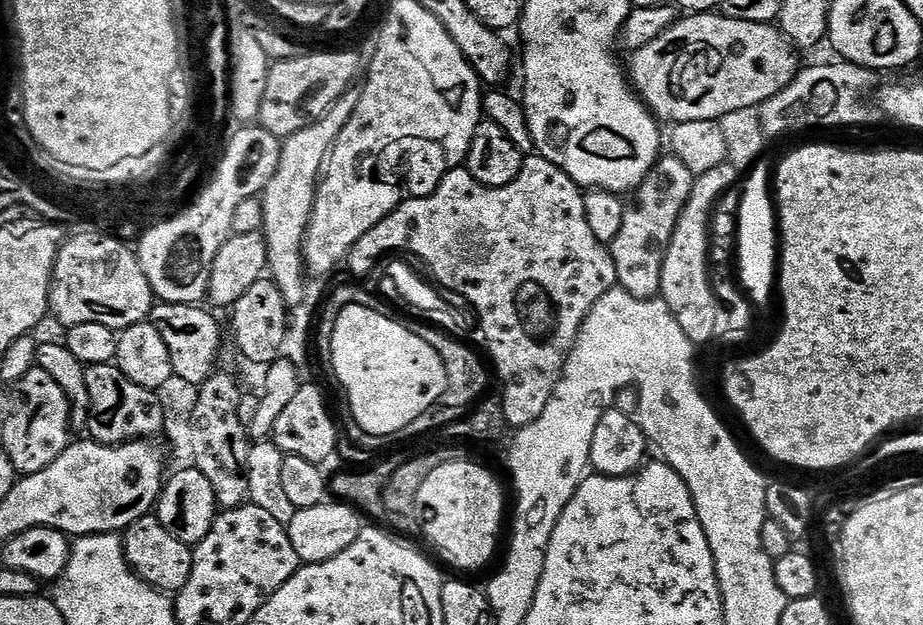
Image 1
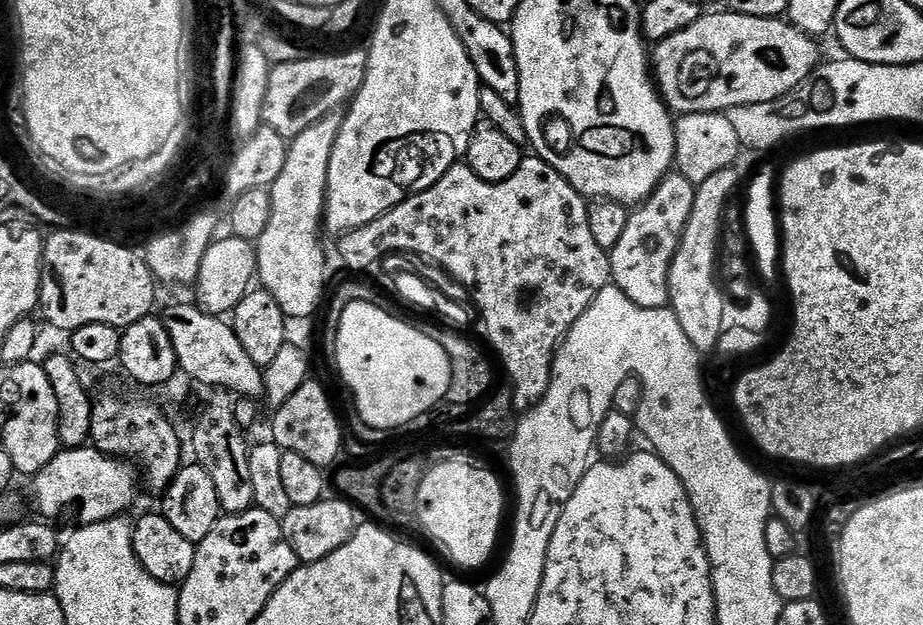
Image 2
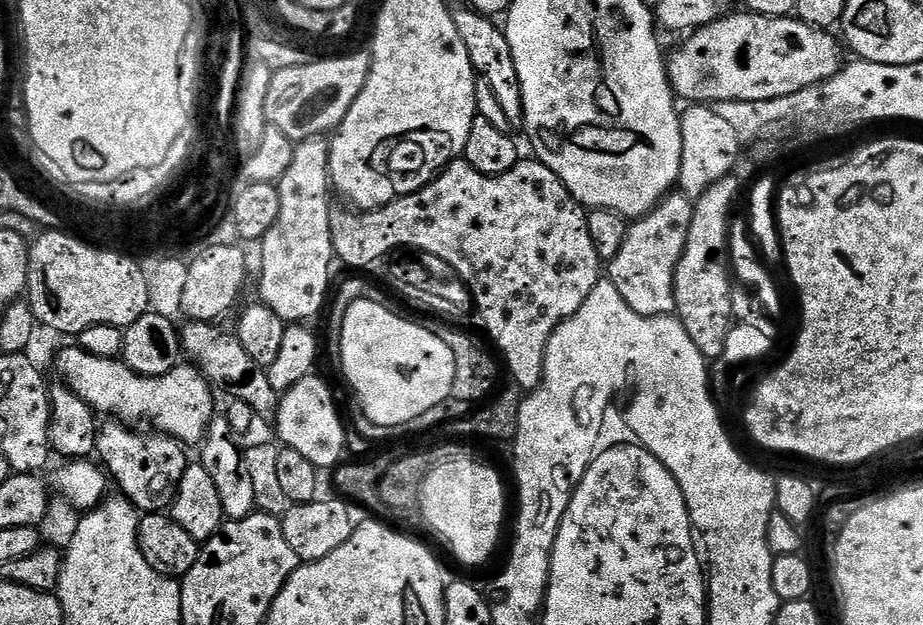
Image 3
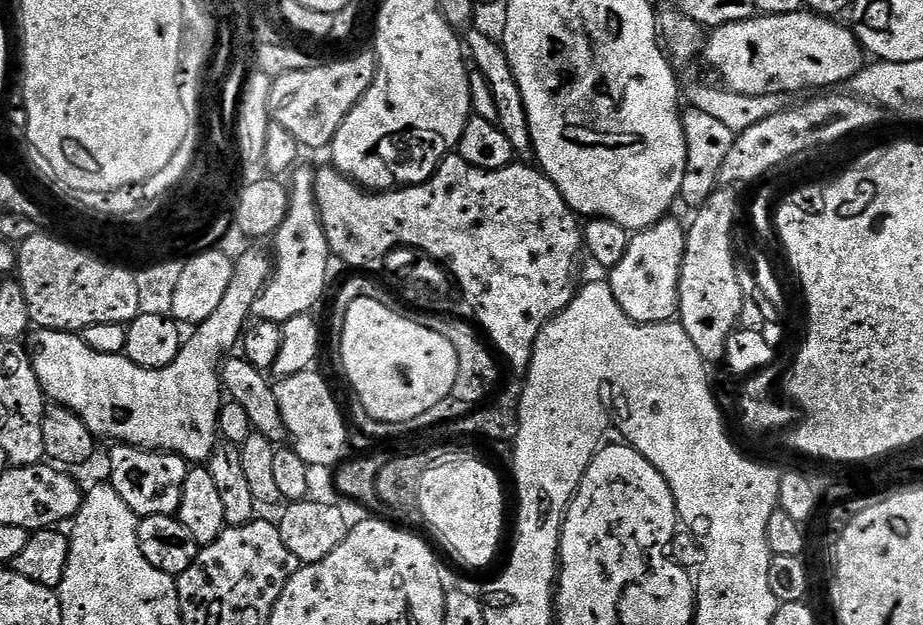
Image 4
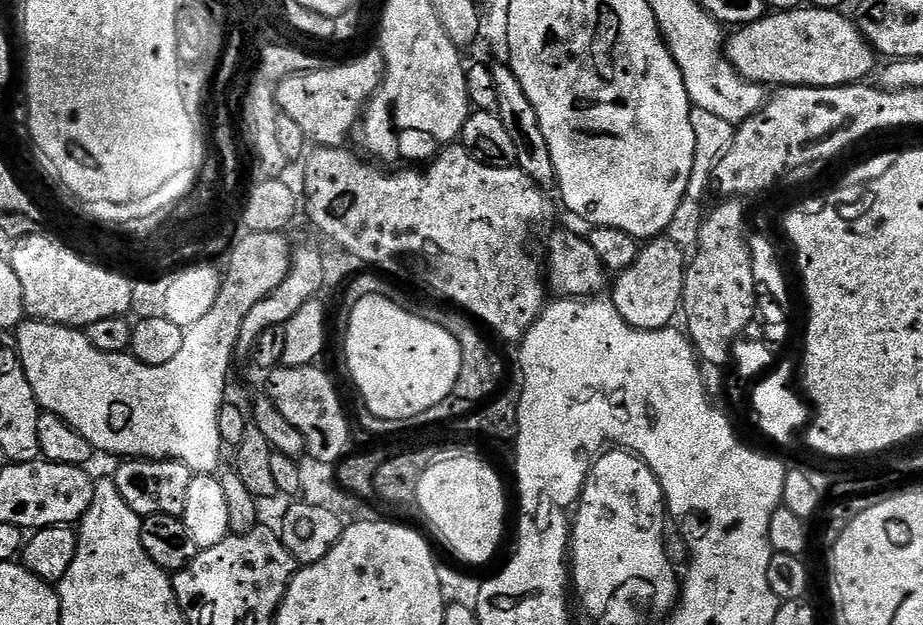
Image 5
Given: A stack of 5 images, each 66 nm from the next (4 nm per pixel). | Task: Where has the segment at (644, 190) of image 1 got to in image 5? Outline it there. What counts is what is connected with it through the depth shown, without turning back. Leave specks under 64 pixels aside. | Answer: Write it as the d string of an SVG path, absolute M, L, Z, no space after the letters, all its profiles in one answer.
M653 238L641 247L634 266L615 277L616 285L612 288L612 305L622 314L622 318L632 328L638 330L662 330L681 315L684 302L684 270L686 252L669 238Z

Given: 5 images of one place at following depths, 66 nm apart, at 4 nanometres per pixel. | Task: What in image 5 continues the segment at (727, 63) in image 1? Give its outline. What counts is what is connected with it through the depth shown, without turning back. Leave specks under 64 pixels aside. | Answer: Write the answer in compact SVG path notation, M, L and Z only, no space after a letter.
M801 6L793 10L793 12L778 12L773 11L771 14L765 15L763 20L754 22L753 24L746 24L735 29L736 32L731 33L730 39L726 44L726 55L728 61L736 67L736 72L744 80L748 80L751 84L763 84L765 86L799 86L802 88L841 88L844 84L858 84L867 81L868 75L872 72L872 67L875 66L876 60L878 61L877 53L874 51L871 44L864 39L859 28L851 19L848 20L844 17L845 13L840 10L833 10L830 8L818 8L815 6Z

